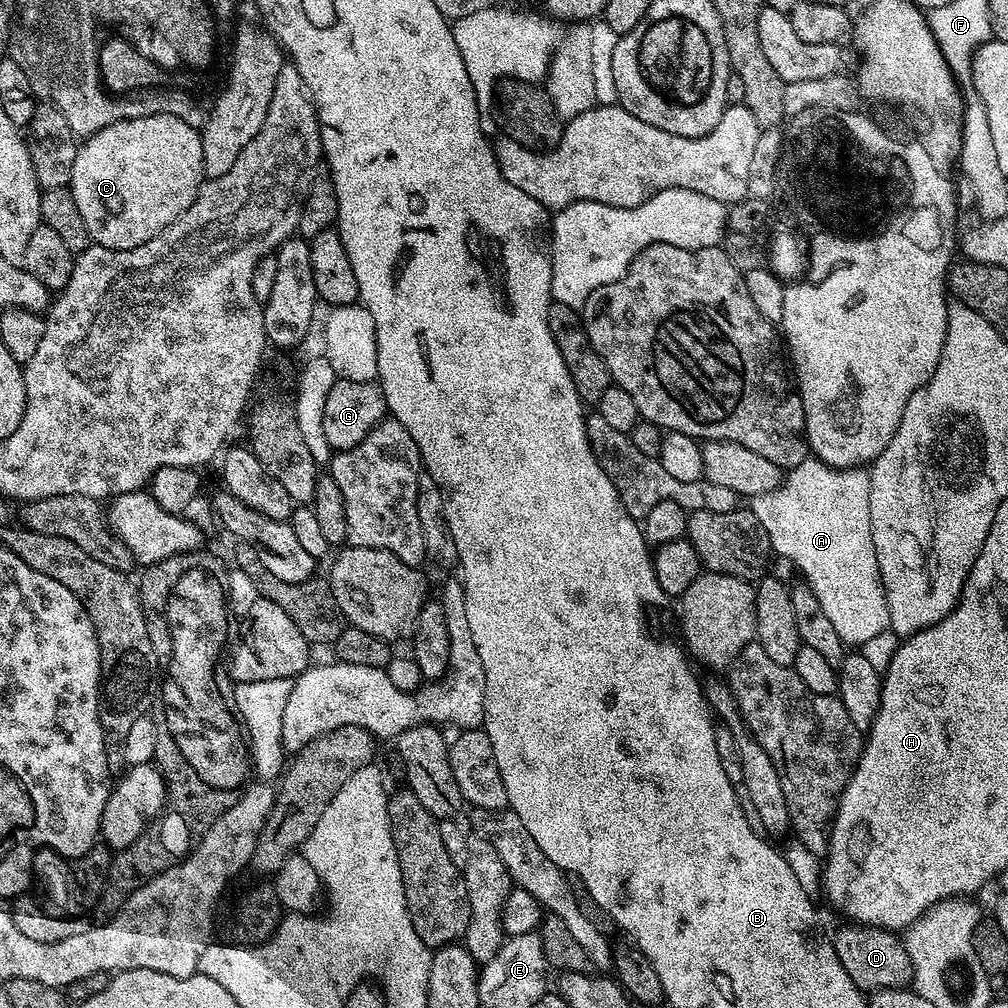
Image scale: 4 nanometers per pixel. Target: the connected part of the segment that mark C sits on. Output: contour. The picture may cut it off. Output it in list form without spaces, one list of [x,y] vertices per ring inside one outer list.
[[[150,114],[146,118],[130,118],[122,122],[114,122],[102,130],[98,130],[92,136],[87,137],[76,149],[70,187],[74,194],[74,202],[78,202],[78,211],[82,213],[82,218],[86,222],[86,230],[92,235],[93,241],[99,247],[113,248],[114,250],[134,250],[134,246],[142,246],[146,242],[150,242],[150,238],[162,234],[162,230],[166,230],[166,226],[170,226],[170,222],[177,220],[196,201],[196,192],[200,188],[203,176],[204,167],[202,166],[200,132],[195,128],[191,128],[186,122],[182,122],[182,118],[177,116]]]

